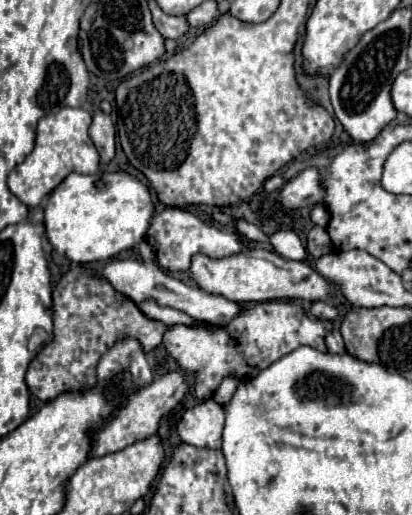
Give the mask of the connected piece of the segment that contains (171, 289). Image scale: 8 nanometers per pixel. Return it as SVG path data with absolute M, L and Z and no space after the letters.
M116 259L116 261L106 263L104 269L100 271L100 275L104 275L112 283L112 287L116 287L116 291L120 291L122 295L128 295L134 303L140 303L144 299L156 299L164 307L174 307L178 311L188 313L192 319L212 323L212 325L230 323L244 309L240 303L228 301L226 297L208 295L208 293L200 291L198 287L184 285L182 281L168 277L154 263L140 263L140 261L134 261L134 259Z

